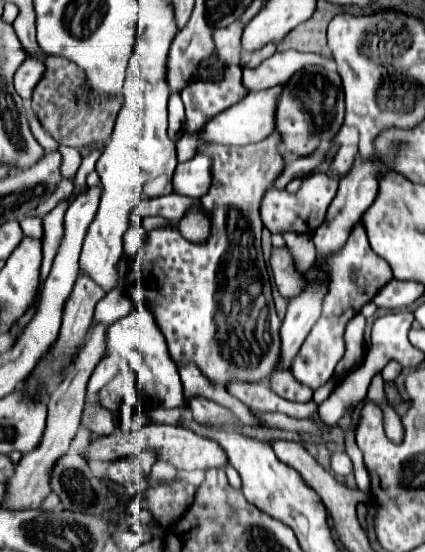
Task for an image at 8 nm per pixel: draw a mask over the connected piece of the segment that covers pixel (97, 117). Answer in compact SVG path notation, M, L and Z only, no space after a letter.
M44 55L34 59L38 59L46 67L42 79L38 81L32 93L32 111L38 115L46 133L52 135L60 145L70 145L76 149L82 149L90 143L106 141L112 133L116 115L122 107L120 95L116 95L114 101L102 101L98 105L78 105L74 101L74 95L78 93L78 87L84 85L84 73L64 57Z

